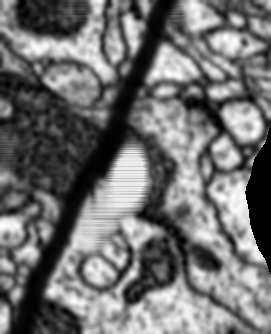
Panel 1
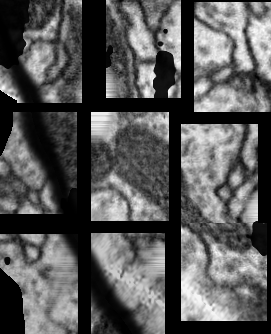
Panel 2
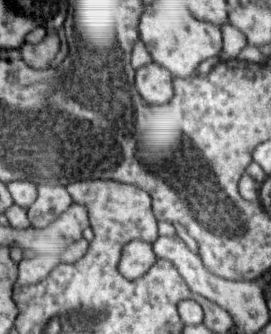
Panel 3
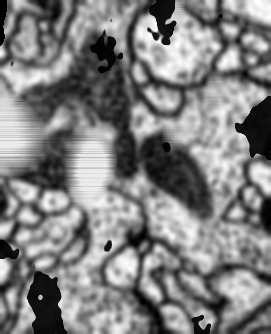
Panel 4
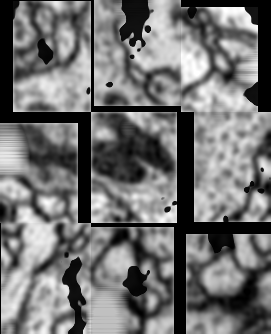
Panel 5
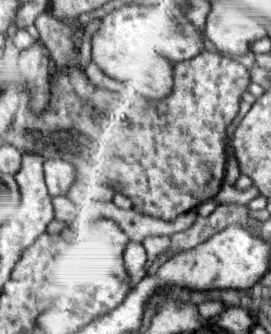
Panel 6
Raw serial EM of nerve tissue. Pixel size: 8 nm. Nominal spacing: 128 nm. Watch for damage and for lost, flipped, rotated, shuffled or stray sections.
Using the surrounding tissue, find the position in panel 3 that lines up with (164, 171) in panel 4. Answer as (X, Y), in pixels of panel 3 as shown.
(168, 160)

